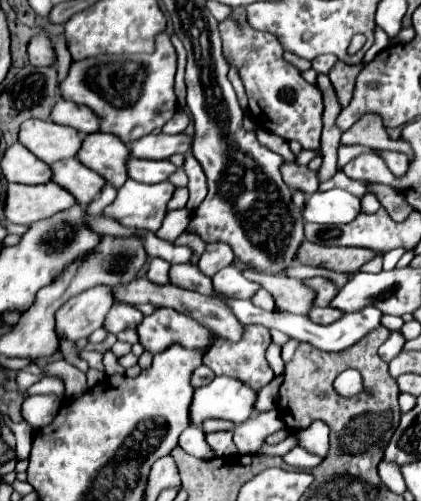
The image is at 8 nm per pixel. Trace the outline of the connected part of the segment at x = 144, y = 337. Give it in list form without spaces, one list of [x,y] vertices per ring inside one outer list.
[[[156,308],[154,314],[144,316],[140,326],[136,328],[140,344],[152,354],[162,352],[170,346],[170,342],[180,342],[184,348],[202,348],[218,338],[208,328],[198,324],[196,320],[172,310],[172,308]]]

